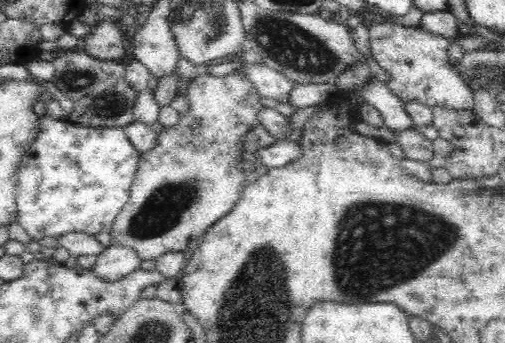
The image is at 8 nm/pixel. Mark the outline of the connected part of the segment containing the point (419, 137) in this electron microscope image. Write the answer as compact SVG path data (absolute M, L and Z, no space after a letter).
M414 124L407 129L395 129L393 141L401 147L405 159L429 162L433 155L431 140L423 136L422 129Z

